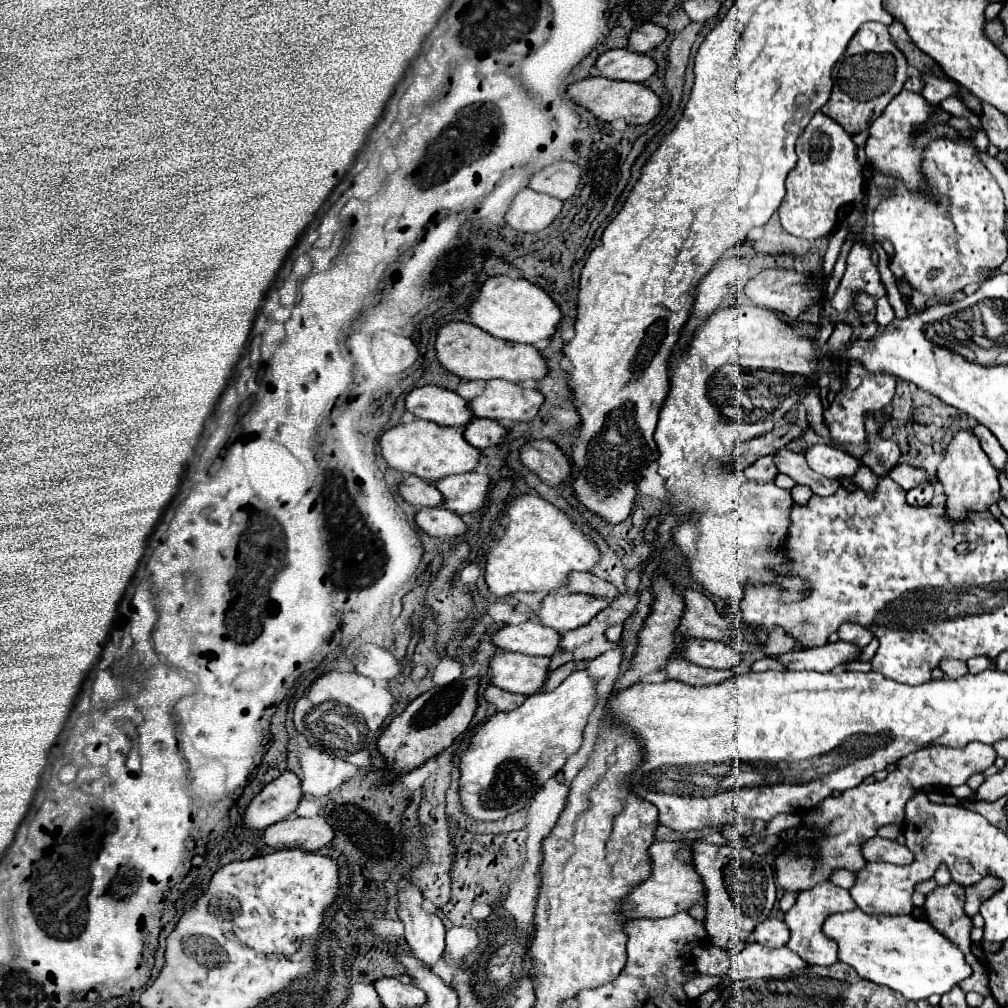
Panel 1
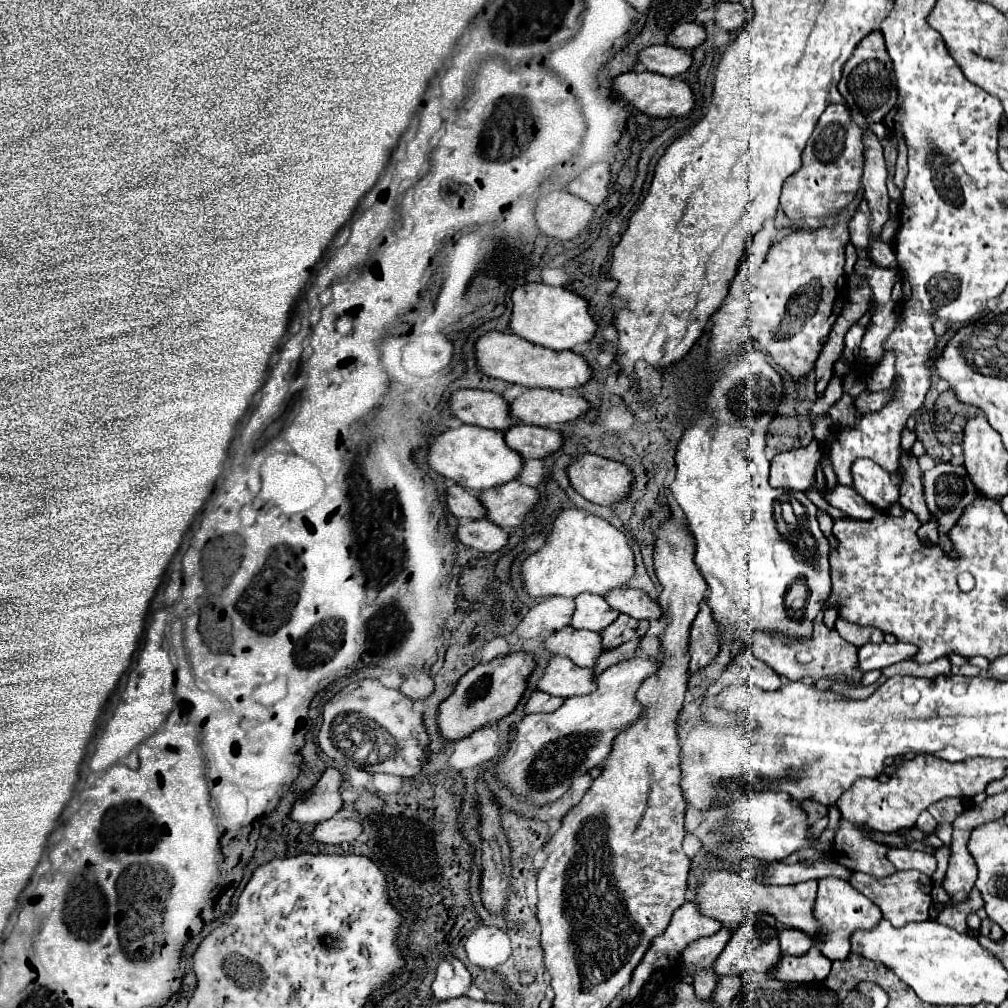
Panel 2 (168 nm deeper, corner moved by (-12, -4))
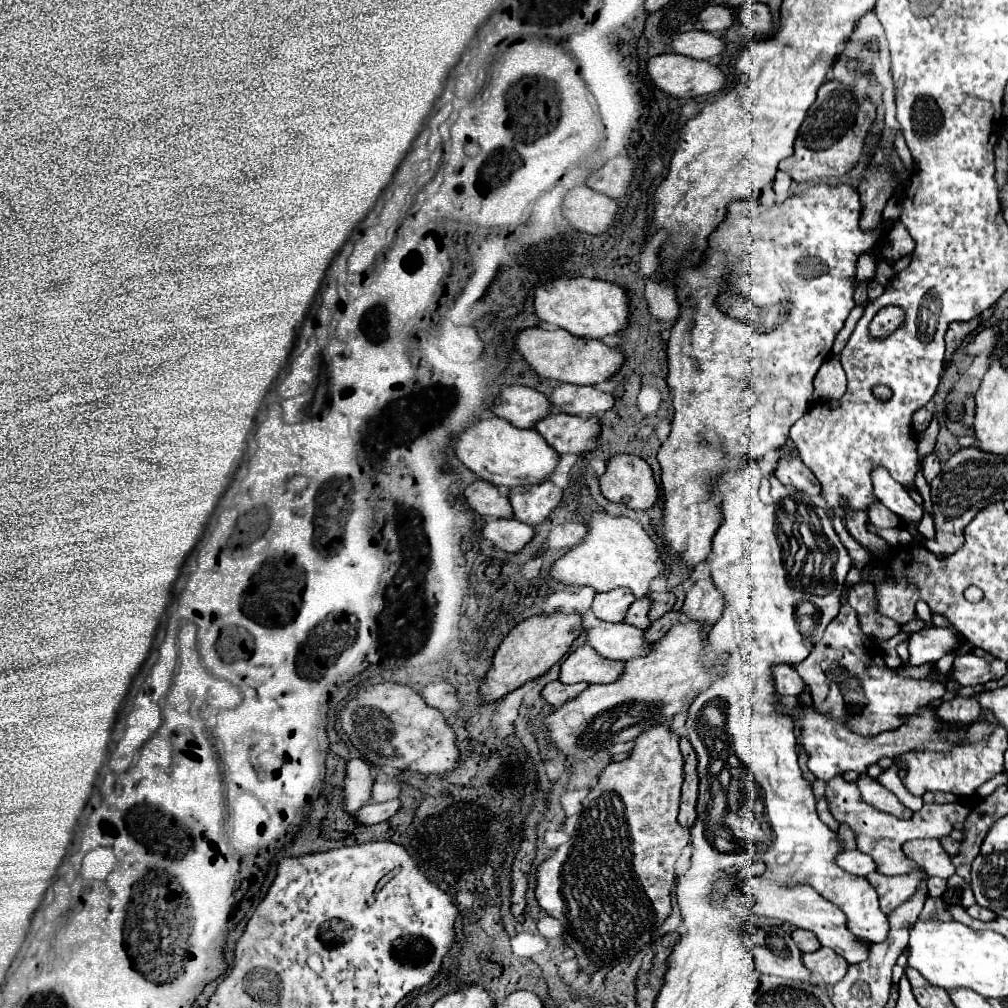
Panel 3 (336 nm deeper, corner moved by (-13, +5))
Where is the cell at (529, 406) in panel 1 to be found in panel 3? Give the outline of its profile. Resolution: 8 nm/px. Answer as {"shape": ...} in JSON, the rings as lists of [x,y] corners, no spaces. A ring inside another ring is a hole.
{"shape":[[[561,384],[549,396],[555,412],[565,414],[591,414],[603,416],[607,410],[615,406],[613,394],[601,392],[595,386],[577,386],[577,384]]]}

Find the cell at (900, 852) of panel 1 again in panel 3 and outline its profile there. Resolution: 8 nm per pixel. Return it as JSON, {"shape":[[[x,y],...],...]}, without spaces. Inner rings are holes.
{"shape":[[[911,840],[903,844],[903,852],[921,864],[929,876],[951,878],[955,874],[955,866],[951,856],[945,852],[939,840]]]}

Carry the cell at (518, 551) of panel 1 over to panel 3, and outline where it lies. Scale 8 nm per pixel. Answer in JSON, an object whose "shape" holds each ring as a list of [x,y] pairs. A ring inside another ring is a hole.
{"shape":[[[595,512],[589,522],[587,538],[573,546],[565,556],[561,556],[553,568],[551,576],[563,584],[593,586],[597,592],[607,592],[613,588],[629,588],[637,598],[651,592],[651,582],[665,572],[659,546],[643,530],[643,526],[625,516],[609,516]]]}

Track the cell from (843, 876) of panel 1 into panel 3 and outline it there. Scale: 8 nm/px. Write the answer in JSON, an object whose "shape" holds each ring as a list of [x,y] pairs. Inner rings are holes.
{"shape":[[[751,878],[751,880],[745,880],[743,884],[739,884],[739,888],[757,898],[757,904],[755,904],[755,914],[757,916],[777,918],[777,920],[789,922],[789,924],[793,924],[797,928],[807,928],[809,932],[813,932],[819,938],[821,946],[827,946],[827,948],[835,950],[849,964],[859,964],[859,962],[863,962],[867,958],[869,942],[857,938],[855,934],[851,934],[847,930],[847,916],[835,904],[831,904],[829,900],[819,896],[809,884],[797,884],[797,886],[785,888],[785,886],[779,886],[777,882]]]}

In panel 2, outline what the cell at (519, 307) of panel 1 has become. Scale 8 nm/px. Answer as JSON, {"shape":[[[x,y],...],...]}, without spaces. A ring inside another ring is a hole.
{"shape":[[[526,283],[514,289],[512,293],[512,315],[510,315],[510,333],[548,347],[548,349],[572,349],[578,343],[586,343],[596,333],[596,321],[588,313],[588,303],[576,293],[570,293],[564,287],[550,287],[544,283]]]}

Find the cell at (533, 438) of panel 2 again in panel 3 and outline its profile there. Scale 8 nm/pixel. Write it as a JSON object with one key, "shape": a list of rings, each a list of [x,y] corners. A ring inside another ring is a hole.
{"shape":[[[553,412],[537,422],[535,430],[547,440],[547,444],[559,450],[559,454],[585,454],[595,450],[601,422],[597,416],[581,418]]]}

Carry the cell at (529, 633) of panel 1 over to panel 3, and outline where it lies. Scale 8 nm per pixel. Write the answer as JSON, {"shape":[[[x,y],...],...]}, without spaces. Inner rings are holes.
{"shape":[[[601,622],[589,632],[589,646],[593,646],[603,658],[627,660],[637,654],[647,654],[653,648],[653,642],[645,640],[645,630],[631,624]]]}

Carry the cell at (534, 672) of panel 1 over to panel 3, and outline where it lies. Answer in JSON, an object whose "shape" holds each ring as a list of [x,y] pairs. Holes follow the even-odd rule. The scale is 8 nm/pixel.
{"shape":[[[581,646],[565,658],[559,680],[563,684],[575,684],[575,682],[603,684],[619,680],[621,674],[623,674],[623,662],[607,660],[595,654],[591,646]]]}

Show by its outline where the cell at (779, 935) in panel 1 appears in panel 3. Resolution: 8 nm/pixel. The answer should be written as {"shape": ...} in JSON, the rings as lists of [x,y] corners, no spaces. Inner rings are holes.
{"shape":[[[795,930],[793,932],[793,940],[797,942],[797,946],[801,948],[801,952],[815,952],[821,948],[819,940],[815,938],[815,934],[811,934],[809,930]]]}

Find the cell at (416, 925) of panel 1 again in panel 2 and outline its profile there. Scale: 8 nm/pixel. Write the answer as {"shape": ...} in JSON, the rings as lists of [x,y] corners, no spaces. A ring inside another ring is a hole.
{"shape":[[[444,955],[438,959],[436,965],[436,977],[432,981],[434,999],[450,999],[450,997],[462,997],[472,983],[472,977],[464,963],[460,963],[452,955]]]}

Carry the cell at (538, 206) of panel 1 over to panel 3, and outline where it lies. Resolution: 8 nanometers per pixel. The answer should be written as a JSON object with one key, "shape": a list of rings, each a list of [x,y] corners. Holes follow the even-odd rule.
{"shape":[[[587,186],[569,190],[563,200],[563,216],[573,228],[587,234],[607,232],[617,216],[617,210],[617,200],[599,194],[597,190],[589,190]]]}

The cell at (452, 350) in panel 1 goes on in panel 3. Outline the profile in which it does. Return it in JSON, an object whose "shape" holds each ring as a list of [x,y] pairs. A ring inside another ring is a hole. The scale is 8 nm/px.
{"shape":[[[527,328],[517,336],[517,350],[531,364],[531,368],[543,376],[569,384],[601,384],[609,380],[625,362],[621,350],[603,344],[593,338],[579,338],[565,330],[545,330],[545,328]]]}

